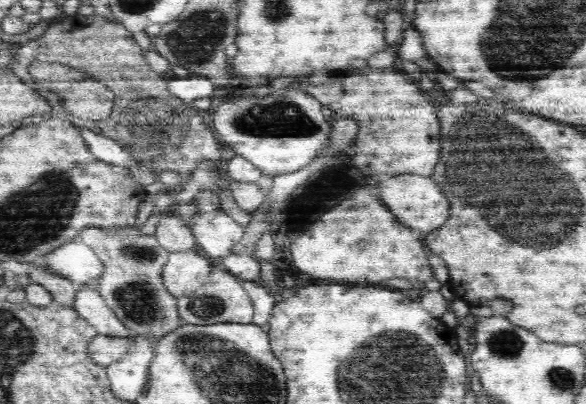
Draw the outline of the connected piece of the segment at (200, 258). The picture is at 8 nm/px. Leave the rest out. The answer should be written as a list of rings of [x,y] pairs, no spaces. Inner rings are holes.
[[[175,251],[175,253],[169,253],[161,275],[162,285],[173,297],[186,296],[206,281],[215,266],[215,262],[203,252]]]

